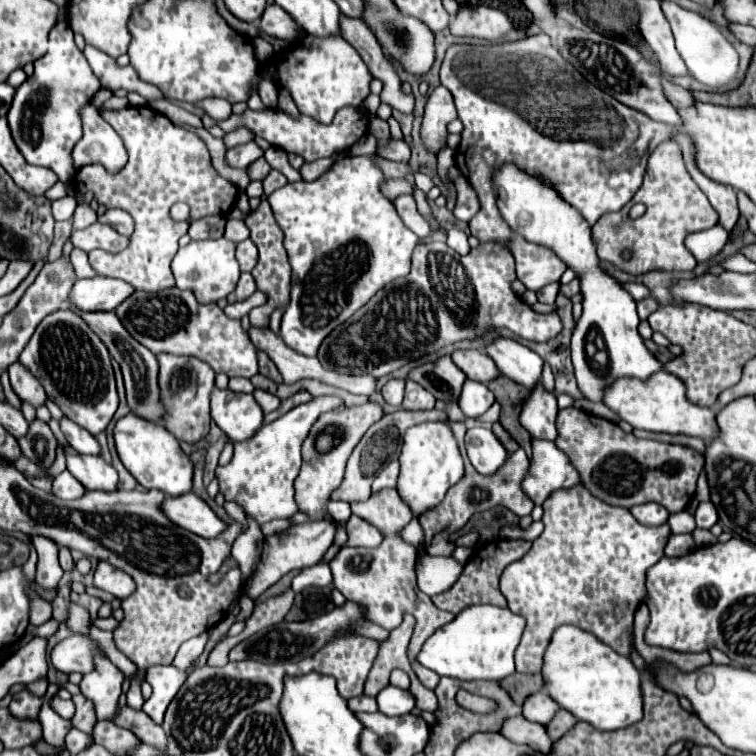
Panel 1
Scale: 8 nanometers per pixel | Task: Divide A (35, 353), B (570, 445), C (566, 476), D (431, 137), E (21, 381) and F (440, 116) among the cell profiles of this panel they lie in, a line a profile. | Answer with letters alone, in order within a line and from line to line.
A
B
C
D F
E

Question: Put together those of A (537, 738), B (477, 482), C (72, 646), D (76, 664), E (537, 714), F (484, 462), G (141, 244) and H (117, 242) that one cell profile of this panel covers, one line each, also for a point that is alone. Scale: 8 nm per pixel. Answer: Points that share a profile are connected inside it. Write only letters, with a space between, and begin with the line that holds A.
A
B
C D
E
F
G
H

